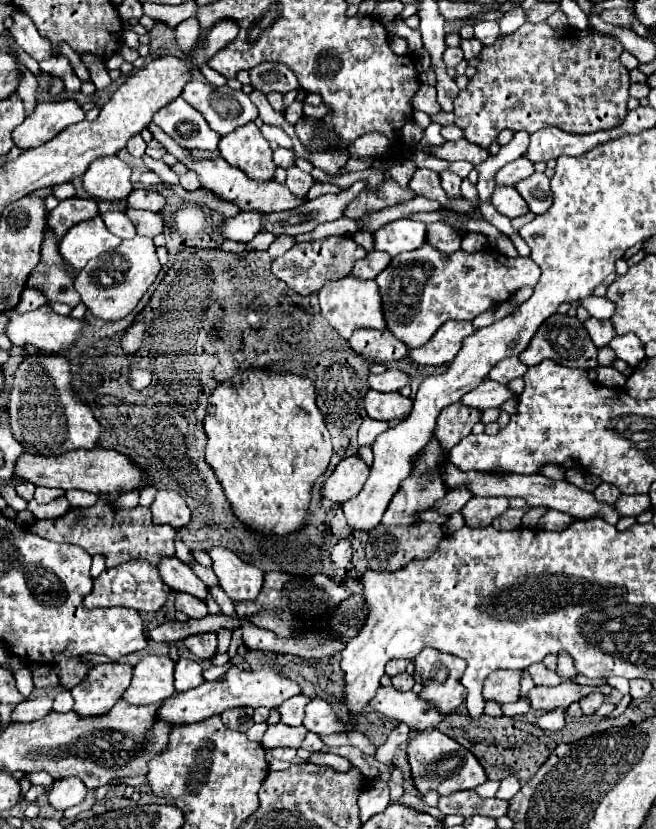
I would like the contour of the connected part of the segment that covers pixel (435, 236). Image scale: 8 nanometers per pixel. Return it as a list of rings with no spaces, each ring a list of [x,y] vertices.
[[[436,221],[428,225],[428,239],[426,243],[436,247],[438,251],[442,251],[444,255],[450,255],[454,251],[460,249],[460,235],[444,221]]]

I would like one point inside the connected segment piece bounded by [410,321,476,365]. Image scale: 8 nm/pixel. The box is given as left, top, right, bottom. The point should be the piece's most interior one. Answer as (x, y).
(446, 343)

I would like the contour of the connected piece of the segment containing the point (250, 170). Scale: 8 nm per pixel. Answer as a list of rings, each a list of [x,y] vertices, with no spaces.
[[[254,123],[224,135],[218,151],[230,165],[242,169],[252,179],[268,181],[274,177],[276,165],[272,161],[272,149]]]

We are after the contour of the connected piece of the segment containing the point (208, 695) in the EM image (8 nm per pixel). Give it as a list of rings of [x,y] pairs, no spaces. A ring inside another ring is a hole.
[[[232,665],[218,681],[202,683],[200,687],[196,687],[192,691],[176,693],[168,701],[162,701],[156,709],[156,717],[160,721],[170,723],[170,725],[188,725],[188,723],[208,719],[212,715],[220,715],[232,707],[268,707],[268,709],[274,709],[282,701],[286,701],[294,695],[300,695],[300,693],[302,693],[302,687],[298,683],[280,675],[274,669],[240,671],[236,665]]]

